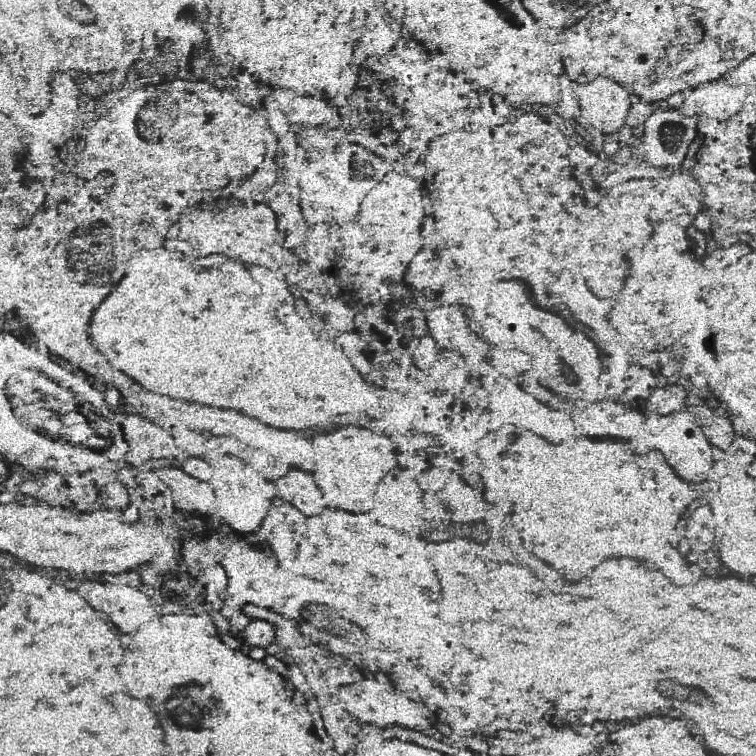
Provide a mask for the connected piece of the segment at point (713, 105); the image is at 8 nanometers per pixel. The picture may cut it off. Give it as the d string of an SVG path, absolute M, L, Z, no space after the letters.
M710 81L700 83L698 87L684 93L684 101L678 107L678 113L682 115L702 115L704 119L712 123L728 121L738 113L744 99L736 85L728 81Z

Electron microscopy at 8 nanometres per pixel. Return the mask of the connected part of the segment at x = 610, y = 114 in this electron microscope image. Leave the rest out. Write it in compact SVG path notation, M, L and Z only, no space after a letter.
M596 79L586 85L590 89L586 97L584 121L598 133L616 133L624 123L632 107L632 95L616 81Z

